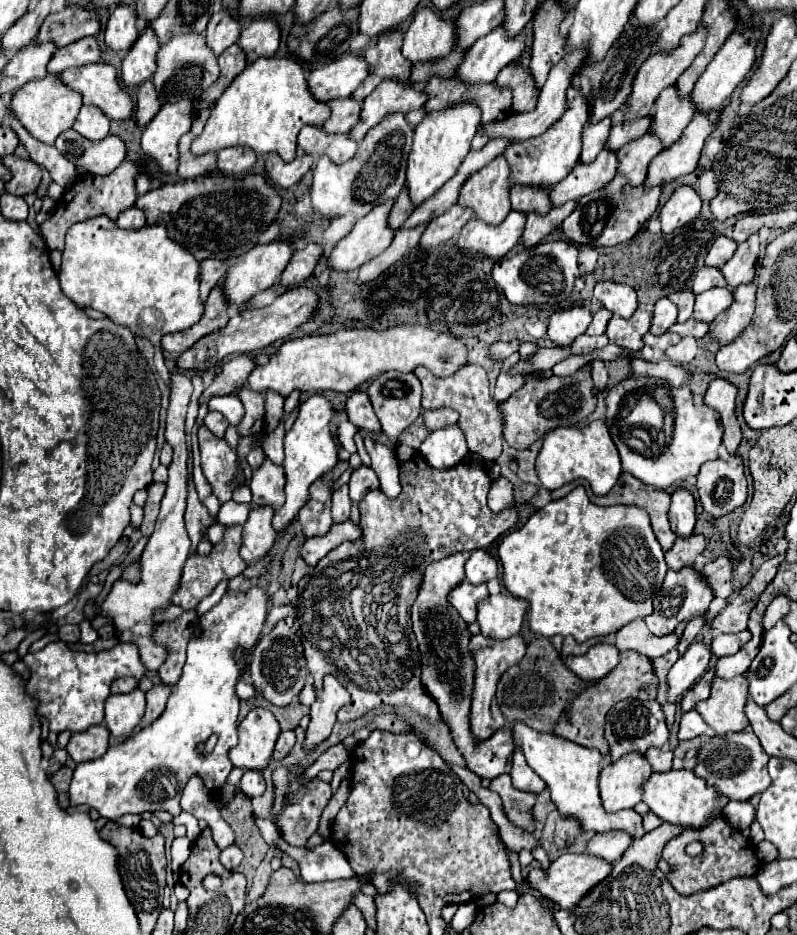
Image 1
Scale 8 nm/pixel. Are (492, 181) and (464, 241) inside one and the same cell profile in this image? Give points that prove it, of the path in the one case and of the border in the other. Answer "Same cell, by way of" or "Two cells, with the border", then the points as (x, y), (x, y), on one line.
Two cells, with the border (473, 215), (481, 218), (489, 225), (496, 225), (504, 221), (512, 210)

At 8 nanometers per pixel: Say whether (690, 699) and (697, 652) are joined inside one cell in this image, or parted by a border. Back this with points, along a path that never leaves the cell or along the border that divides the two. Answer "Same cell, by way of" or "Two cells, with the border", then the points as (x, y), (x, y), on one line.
Two cells, with the border (678, 703), (679, 699), (696, 684), (711, 665)

